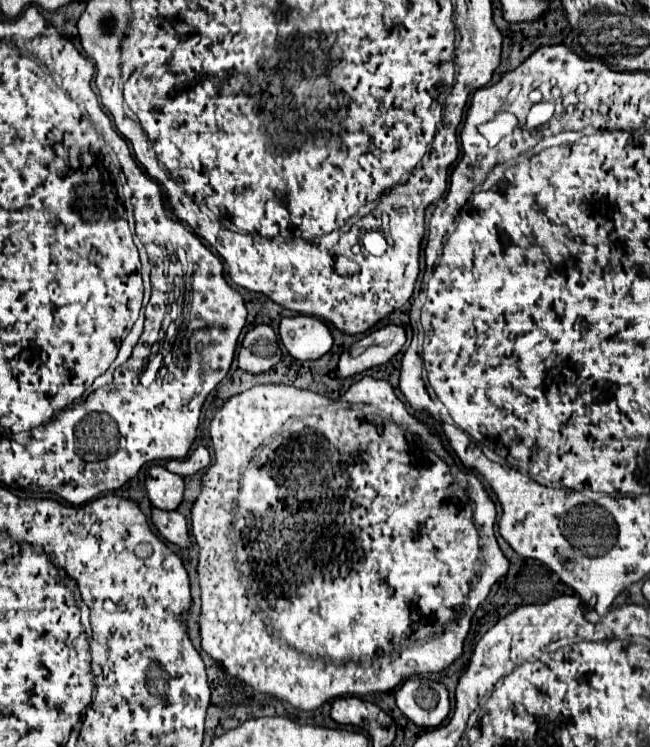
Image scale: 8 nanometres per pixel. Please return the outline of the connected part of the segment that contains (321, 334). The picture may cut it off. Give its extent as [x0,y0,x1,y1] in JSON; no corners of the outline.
[280,316,332,360]

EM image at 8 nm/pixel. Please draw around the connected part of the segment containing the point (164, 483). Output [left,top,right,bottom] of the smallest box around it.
[146,464,184,510]

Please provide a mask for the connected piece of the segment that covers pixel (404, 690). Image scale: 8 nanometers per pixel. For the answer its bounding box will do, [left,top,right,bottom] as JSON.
[396,678,450,728]

